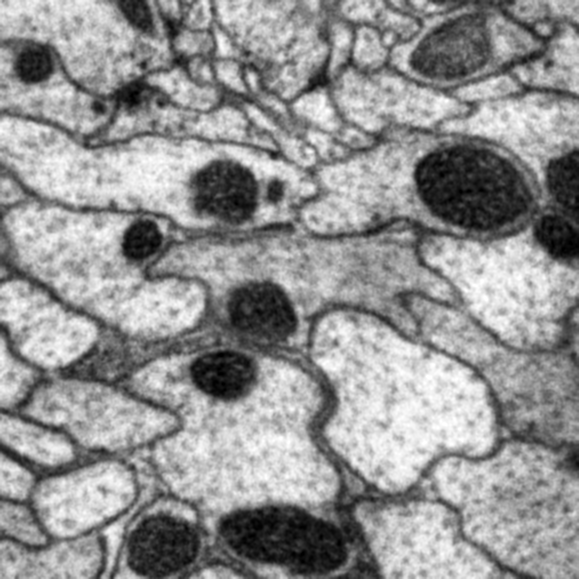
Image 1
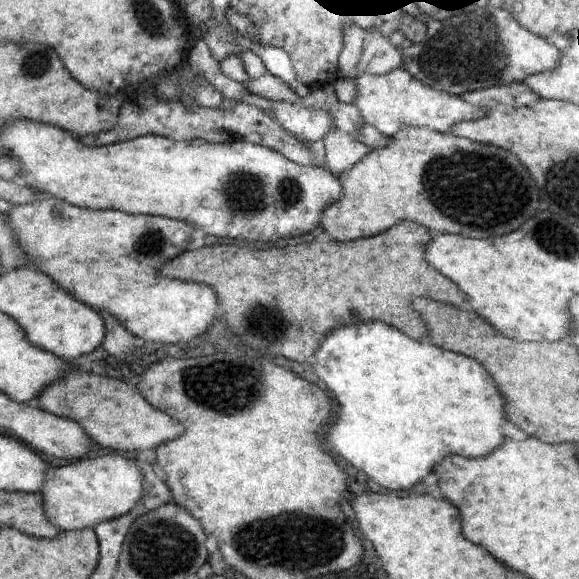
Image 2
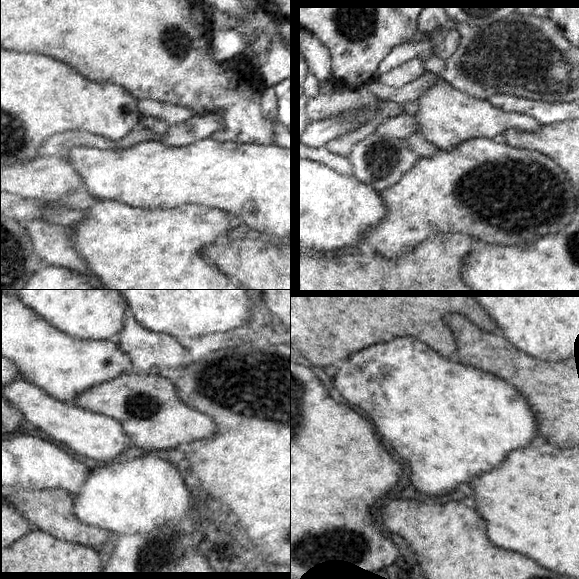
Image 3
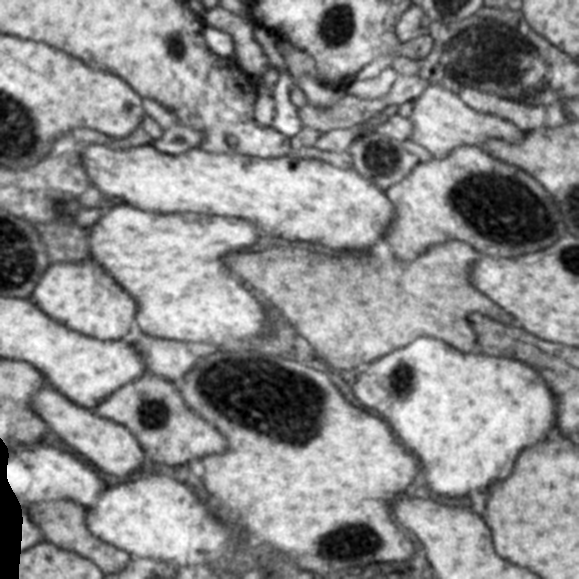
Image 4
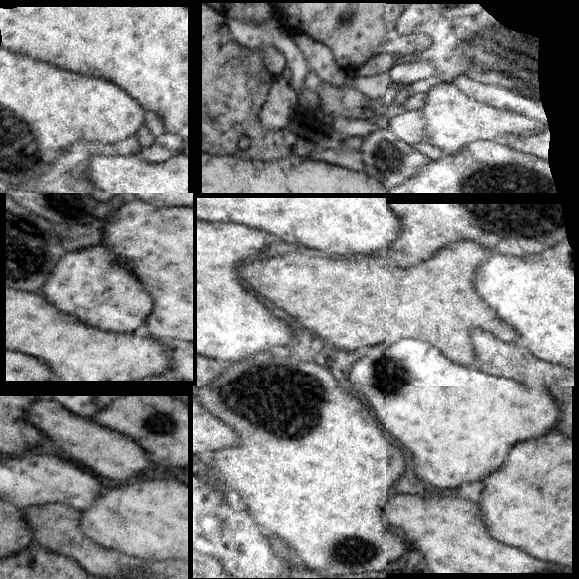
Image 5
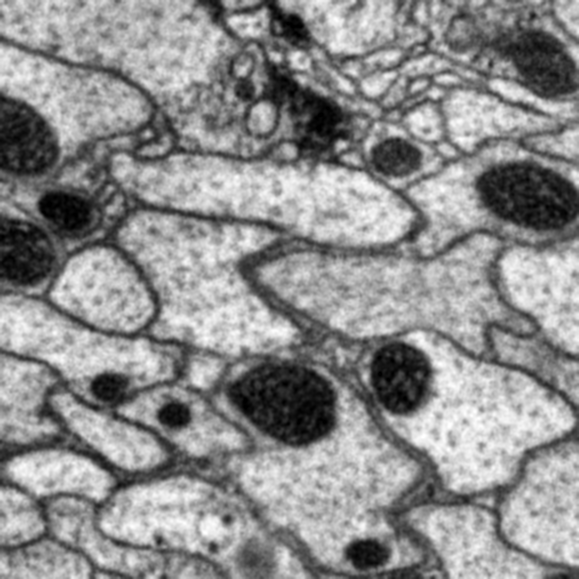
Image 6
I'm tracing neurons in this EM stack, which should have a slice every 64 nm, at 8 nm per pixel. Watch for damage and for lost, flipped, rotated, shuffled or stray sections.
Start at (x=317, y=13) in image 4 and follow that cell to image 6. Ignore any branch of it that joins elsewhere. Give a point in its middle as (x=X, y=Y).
(x=350, y=14)

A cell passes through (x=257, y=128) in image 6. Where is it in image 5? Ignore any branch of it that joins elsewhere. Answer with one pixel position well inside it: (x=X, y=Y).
(x=277, y=114)

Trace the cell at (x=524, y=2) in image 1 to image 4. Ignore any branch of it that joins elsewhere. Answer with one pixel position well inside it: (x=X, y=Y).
(x=578, y=23)

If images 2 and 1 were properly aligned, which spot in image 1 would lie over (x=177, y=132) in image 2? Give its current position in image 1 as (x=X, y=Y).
(x=172, y=134)

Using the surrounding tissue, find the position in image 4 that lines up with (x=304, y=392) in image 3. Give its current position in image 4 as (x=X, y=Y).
(x=310, y=395)

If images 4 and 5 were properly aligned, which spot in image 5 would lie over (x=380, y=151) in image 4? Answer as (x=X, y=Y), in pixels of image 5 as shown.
(x=385, y=149)

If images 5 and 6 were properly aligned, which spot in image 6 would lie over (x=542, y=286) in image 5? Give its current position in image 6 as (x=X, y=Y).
(x=548, y=275)

